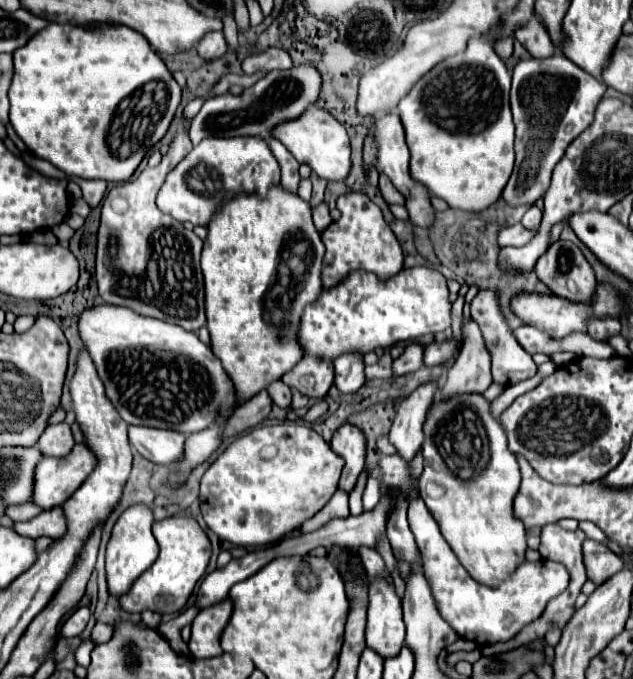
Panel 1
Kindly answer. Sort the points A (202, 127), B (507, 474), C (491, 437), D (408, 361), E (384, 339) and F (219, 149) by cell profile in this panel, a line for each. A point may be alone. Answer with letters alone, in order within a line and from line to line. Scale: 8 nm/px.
A
B C
D
E
F

